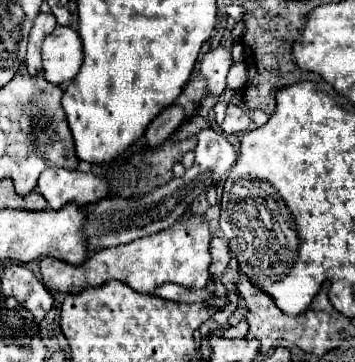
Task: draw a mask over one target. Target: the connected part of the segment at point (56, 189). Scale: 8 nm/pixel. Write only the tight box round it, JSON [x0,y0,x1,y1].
[35,168,109,210]

